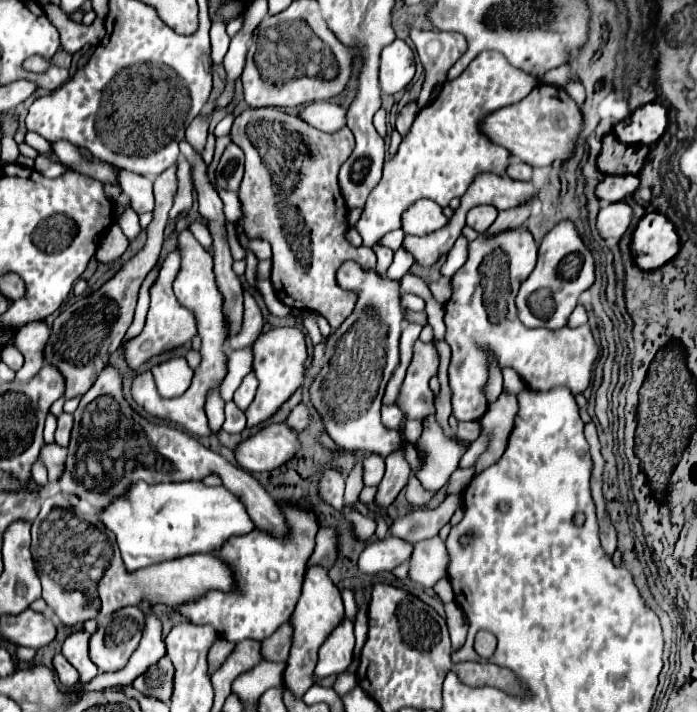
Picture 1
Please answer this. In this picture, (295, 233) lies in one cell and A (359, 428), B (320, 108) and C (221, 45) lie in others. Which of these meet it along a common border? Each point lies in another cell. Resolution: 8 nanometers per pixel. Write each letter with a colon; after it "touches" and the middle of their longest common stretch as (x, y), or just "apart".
A: touches (349, 291)
B: touches (317, 128)
C: apart

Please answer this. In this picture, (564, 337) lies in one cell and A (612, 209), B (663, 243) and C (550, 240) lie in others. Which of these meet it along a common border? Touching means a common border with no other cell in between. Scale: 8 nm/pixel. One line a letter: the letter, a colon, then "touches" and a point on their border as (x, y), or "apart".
A: apart
B: apart
C: touches (516, 295)

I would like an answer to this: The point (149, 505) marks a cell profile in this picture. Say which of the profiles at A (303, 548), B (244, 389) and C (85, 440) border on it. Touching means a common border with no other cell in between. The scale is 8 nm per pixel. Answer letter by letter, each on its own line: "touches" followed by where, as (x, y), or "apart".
A: touches (231, 536)
B: apart
C: touches (150, 484)

